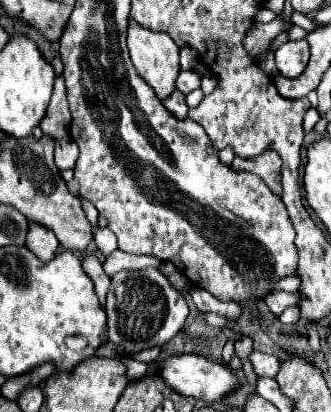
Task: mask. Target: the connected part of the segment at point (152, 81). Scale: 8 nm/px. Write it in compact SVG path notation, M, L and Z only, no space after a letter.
M129 19L129 29L127 29L127 47L131 53L131 61L139 73L157 93L159 99L165 99L171 95L175 89L175 79L179 75L179 47L167 33L155 33L145 27L141 27L135 19Z

